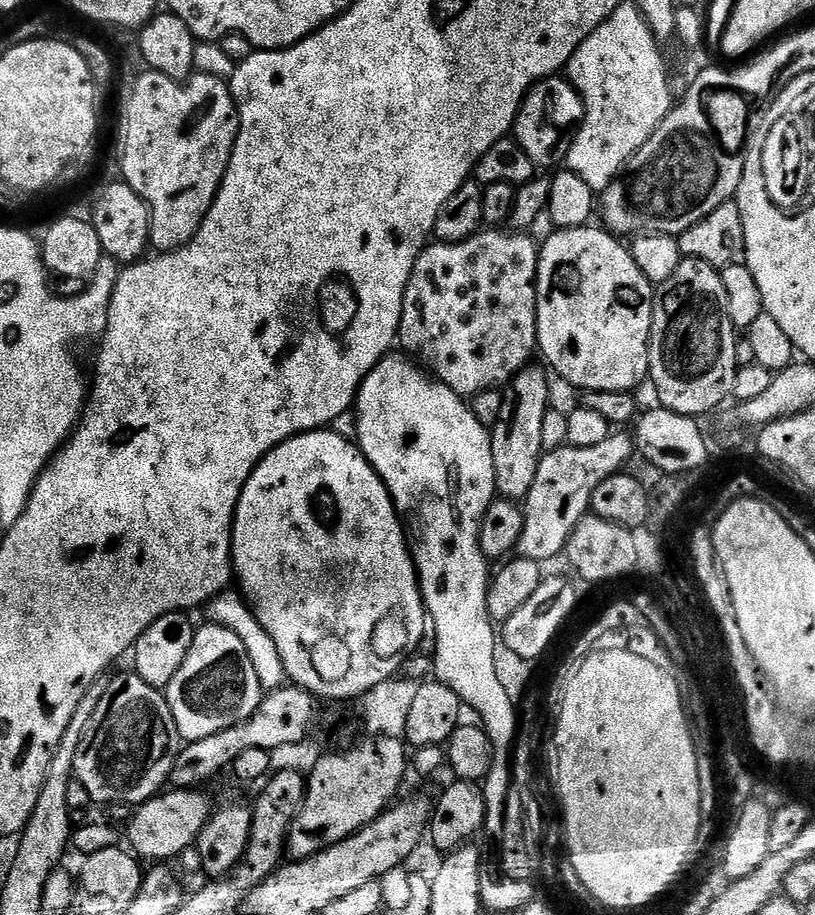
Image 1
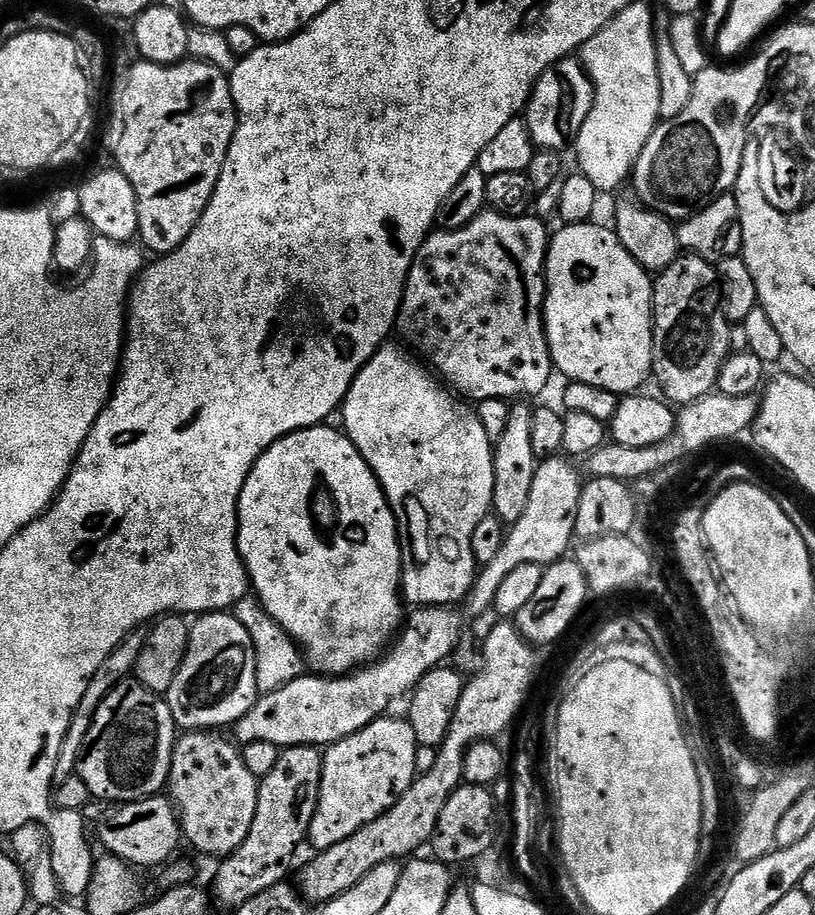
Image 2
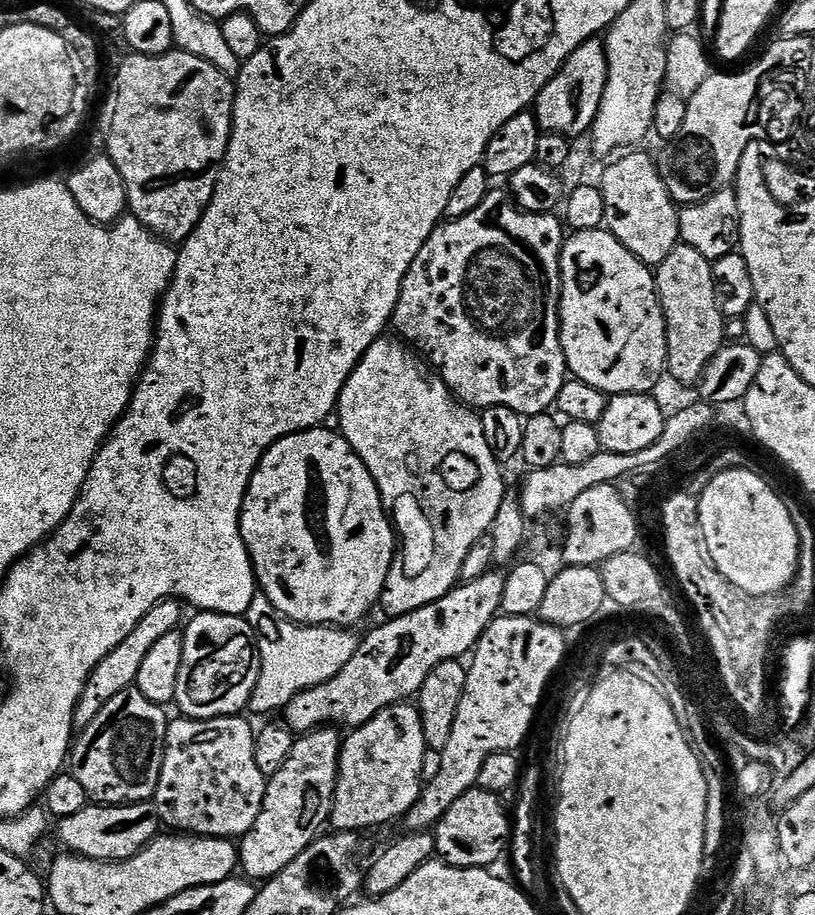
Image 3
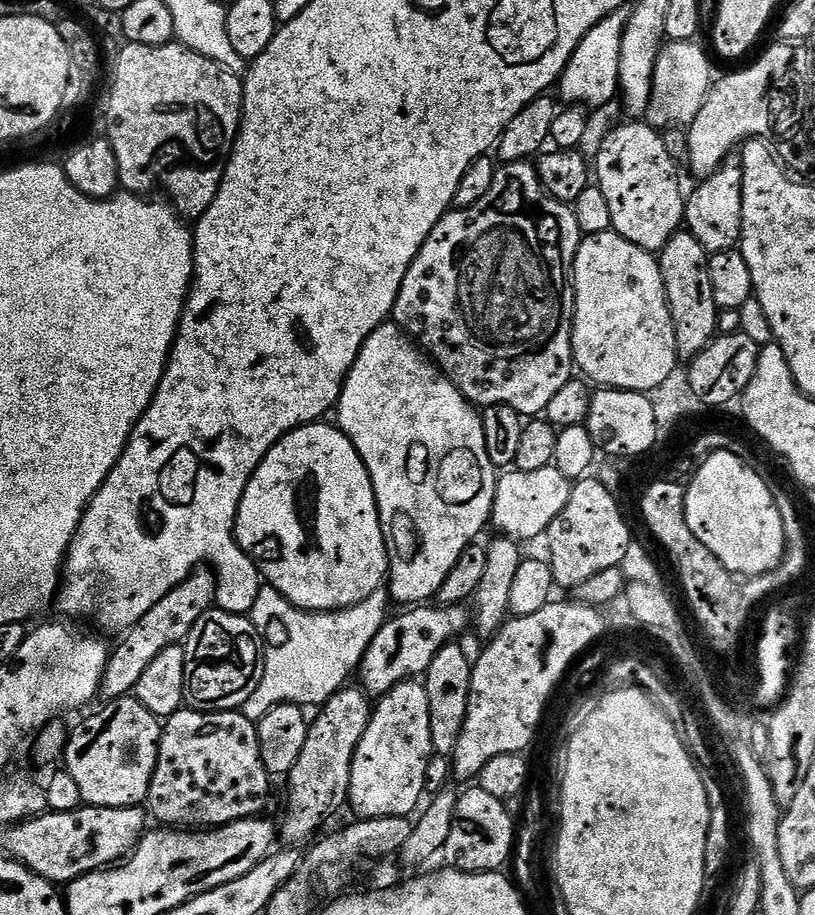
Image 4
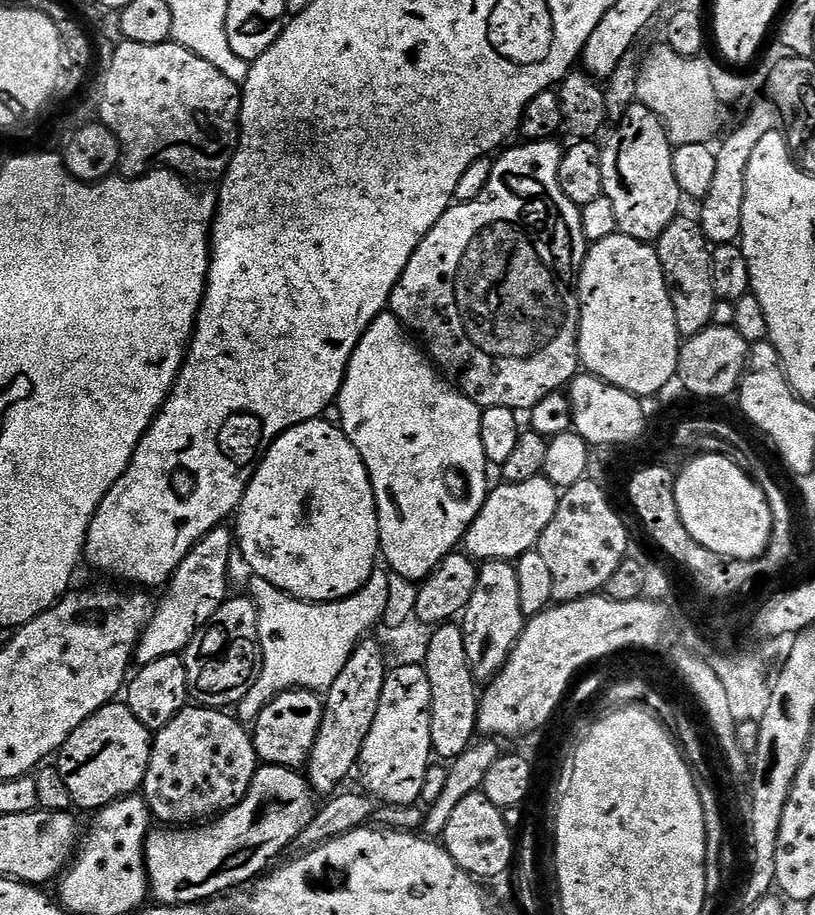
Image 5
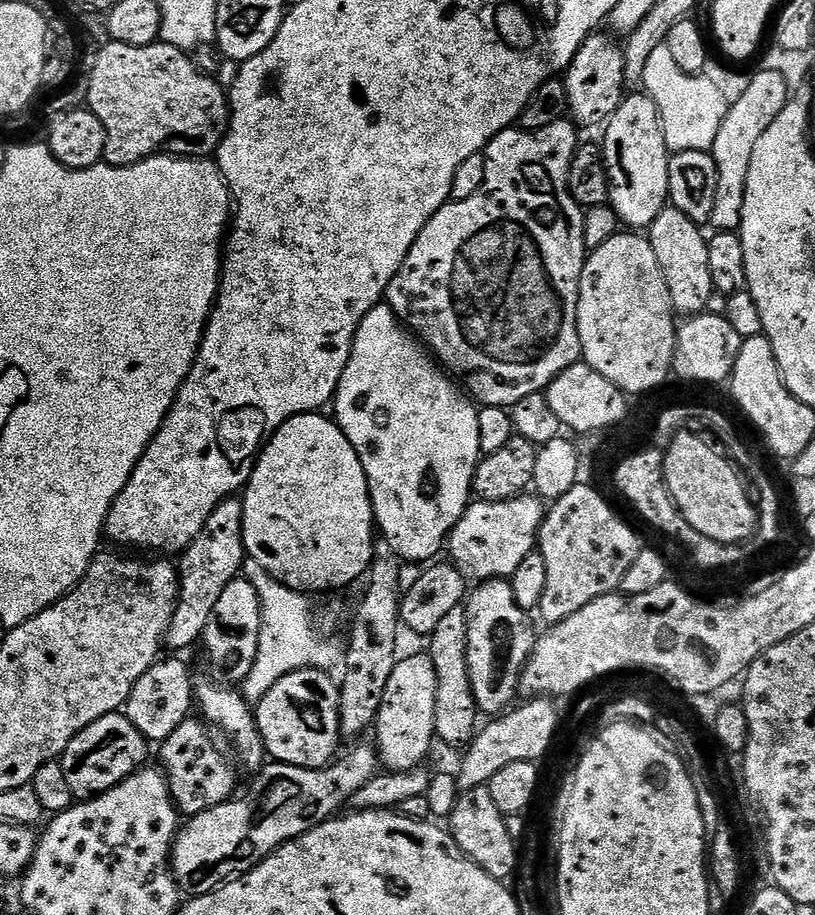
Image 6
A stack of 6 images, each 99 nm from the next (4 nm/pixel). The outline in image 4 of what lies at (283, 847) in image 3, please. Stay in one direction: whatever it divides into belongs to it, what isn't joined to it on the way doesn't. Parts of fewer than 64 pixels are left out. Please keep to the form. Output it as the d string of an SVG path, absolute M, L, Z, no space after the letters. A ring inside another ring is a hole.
M345 686L327 700L320 712L309 723L306 746L294 762L294 770L286 777L288 783L288 809L278 820L278 840L284 846L300 846L328 820L335 804L344 804L350 790L352 759L358 750L362 734L370 722L374 708L363 688Z

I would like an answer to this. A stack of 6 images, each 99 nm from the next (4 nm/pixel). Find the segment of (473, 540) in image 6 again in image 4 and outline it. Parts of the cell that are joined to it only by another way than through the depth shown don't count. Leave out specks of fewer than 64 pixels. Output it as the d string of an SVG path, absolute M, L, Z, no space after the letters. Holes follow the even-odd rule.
M554 466L542 470L530 470L529 472L505 471L496 482L492 519L490 521L491 527L493 529L496 527L500 531L497 533L501 537L517 542L532 540L535 536L543 537L548 531L550 522L554 522L554 518L558 518L558 514L562 514L566 502L570 502L572 485L573 481L568 480L566 474L562 474L562 470L558 470Z

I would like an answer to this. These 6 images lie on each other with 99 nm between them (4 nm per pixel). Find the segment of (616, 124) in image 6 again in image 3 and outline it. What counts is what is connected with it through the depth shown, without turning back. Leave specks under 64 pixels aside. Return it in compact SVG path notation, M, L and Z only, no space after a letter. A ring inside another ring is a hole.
M632 150L616 158L621 160L613 159L604 177L598 180L598 187L606 202L604 224L607 231L618 238L618 242L622 242L622 246L626 246L634 258L643 264L655 266L666 262L670 250L681 243L680 214L664 186L661 165L656 165L646 153L640 151L644 150Z

